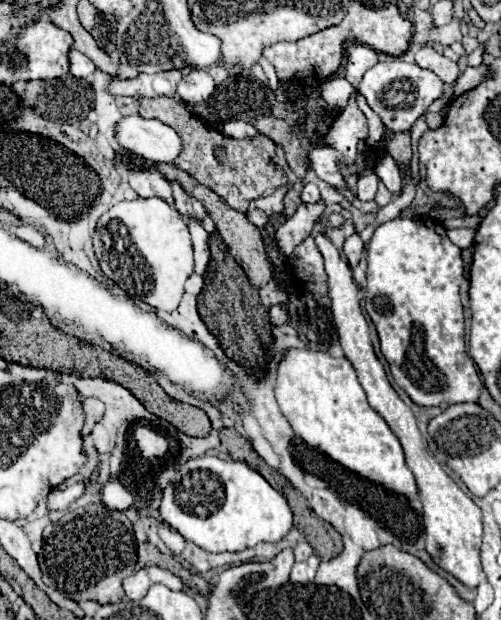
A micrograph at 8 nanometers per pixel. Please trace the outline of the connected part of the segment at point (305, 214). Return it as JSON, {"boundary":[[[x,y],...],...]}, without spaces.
{"boundary":[[[324,202],[318,204],[302,204],[298,210],[276,230],[276,246],[284,256],[290,256],[290,252],[300,244],[314,224],[324,212]]]}

